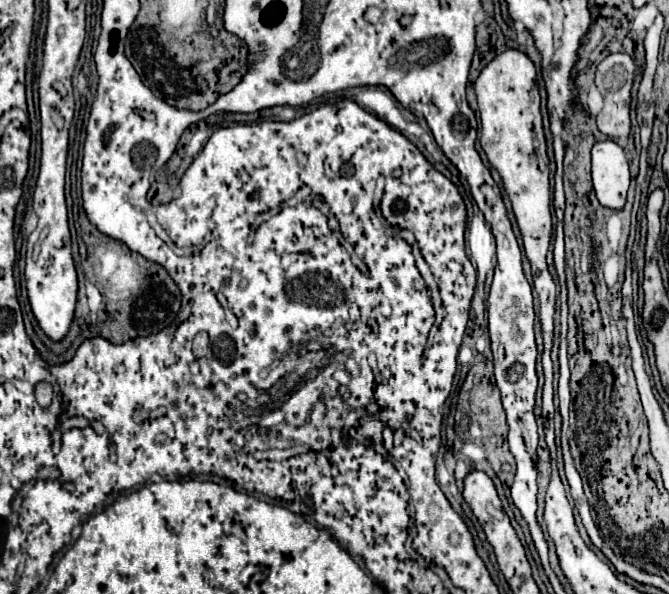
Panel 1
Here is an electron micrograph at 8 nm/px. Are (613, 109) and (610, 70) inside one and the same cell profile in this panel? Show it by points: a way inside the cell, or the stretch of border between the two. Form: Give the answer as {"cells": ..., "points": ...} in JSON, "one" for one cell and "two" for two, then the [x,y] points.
{"cells":"one","points":[[612,107]]}

